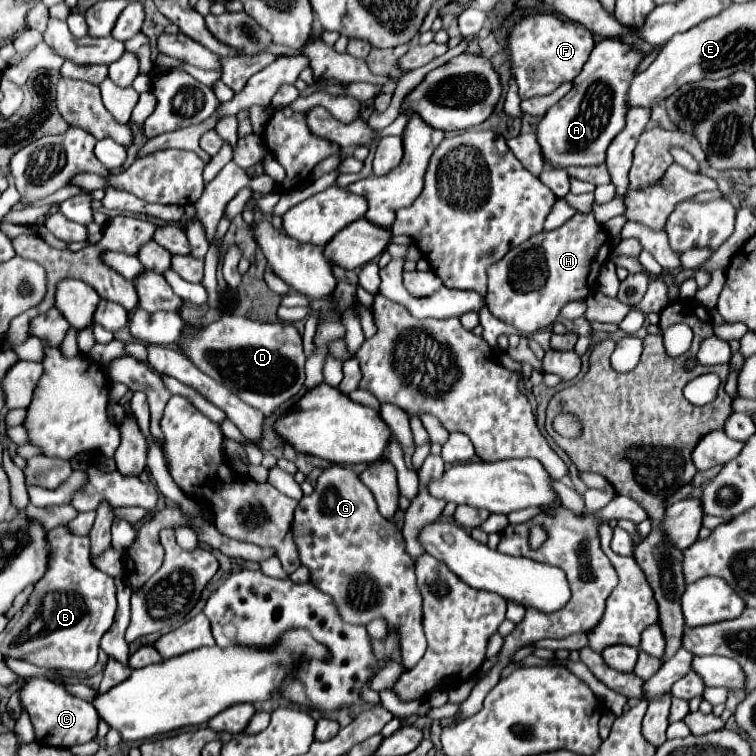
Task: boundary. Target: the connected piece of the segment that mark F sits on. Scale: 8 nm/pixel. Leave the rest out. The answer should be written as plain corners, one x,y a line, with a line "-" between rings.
549,12
521,16
511,26
505,46
509,58
509,72
517,82
519,98
527,100
531,96
545,96
557,86
571,82
581,72
593,46
593,34
577,22
561,20
559,16

